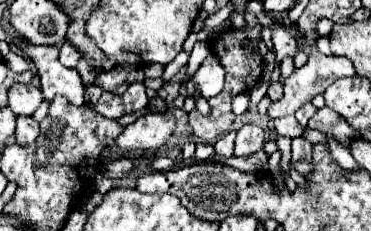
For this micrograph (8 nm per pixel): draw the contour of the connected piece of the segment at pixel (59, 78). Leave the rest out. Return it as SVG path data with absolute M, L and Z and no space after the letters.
M19 43L25 57L33 59L37 65L37 73L41 77L41 91L43 99L51 101L55 95L65 95L71 105L83 105L85 85L77 69L67 69L59 63L59 47L43 47L43 45L29 45Z

